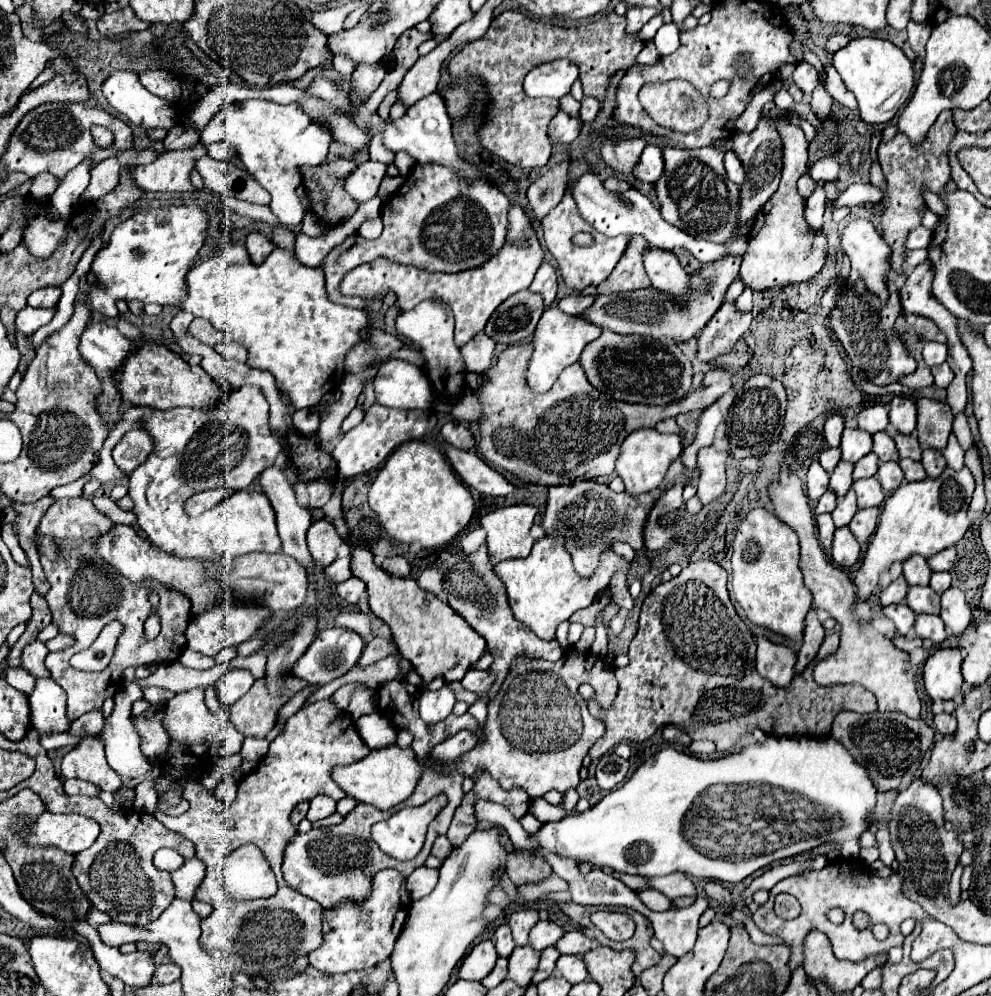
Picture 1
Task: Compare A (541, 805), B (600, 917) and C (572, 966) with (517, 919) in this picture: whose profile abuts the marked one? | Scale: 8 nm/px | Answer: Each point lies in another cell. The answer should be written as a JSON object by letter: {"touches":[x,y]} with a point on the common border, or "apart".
{"A":"apart","B":"apart","C":"apart"}

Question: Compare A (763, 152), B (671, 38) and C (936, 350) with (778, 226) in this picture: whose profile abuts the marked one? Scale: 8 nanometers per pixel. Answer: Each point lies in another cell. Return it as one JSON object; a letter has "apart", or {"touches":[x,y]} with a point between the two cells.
{"A":{"touches":[782,158]},"B":"apart","C":"apart"}

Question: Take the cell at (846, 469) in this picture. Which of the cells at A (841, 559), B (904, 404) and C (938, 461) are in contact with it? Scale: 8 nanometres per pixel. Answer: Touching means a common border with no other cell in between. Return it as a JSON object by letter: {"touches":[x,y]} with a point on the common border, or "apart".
{"A":"apart","B":"apart","C":"apart"}

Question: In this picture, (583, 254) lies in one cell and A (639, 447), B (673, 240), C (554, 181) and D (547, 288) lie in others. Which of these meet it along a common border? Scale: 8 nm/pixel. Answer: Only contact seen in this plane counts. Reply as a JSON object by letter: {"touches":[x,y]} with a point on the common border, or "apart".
{"A":"apart","B":{"touches":[586,219]},"C":{"touches":[563,194]},"D":{"touches":[558,273]}}

